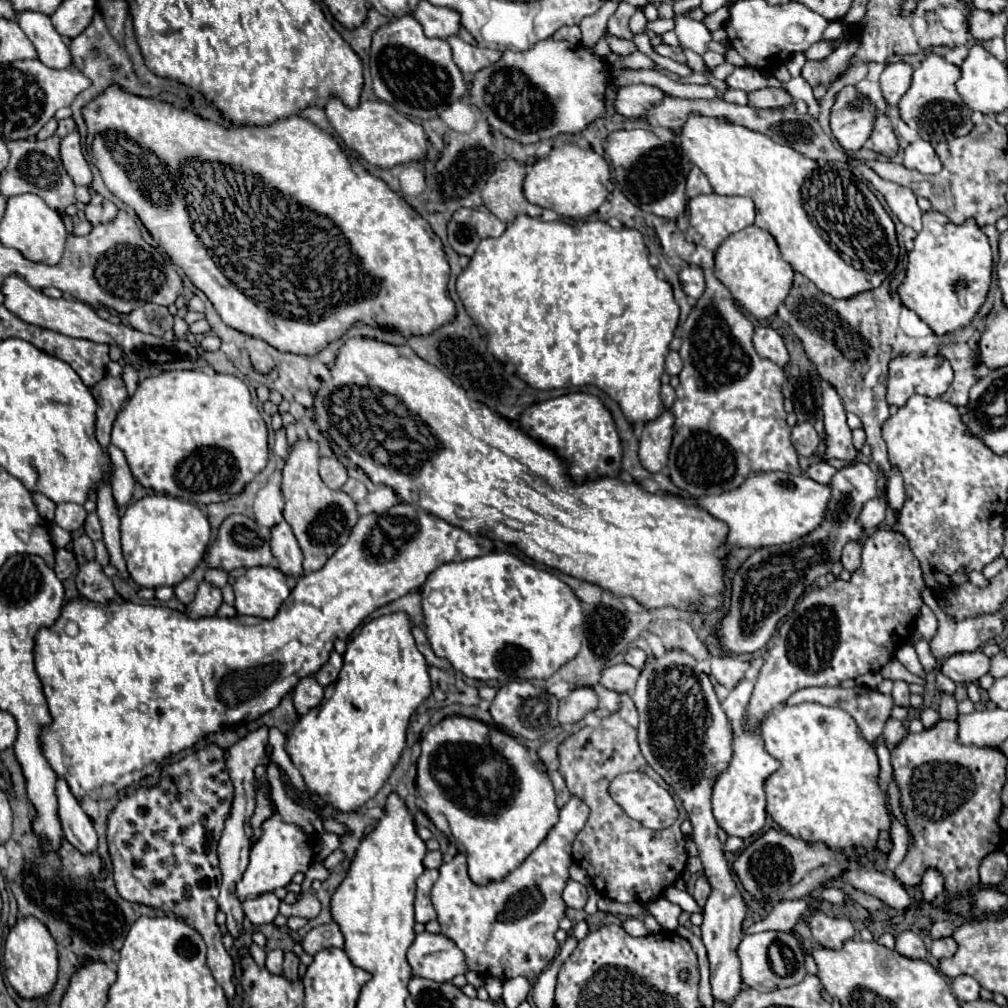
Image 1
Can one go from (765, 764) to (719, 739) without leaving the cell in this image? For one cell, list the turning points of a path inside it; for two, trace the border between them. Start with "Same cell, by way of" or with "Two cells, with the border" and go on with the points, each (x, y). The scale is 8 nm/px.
Two cells, with the border (720, 829), (712, 810), (712, 788), (717, 777), (727, 768), (729, 759), (733, 754), (733, 734), (729, 720), (721, 707), (721, 699)

